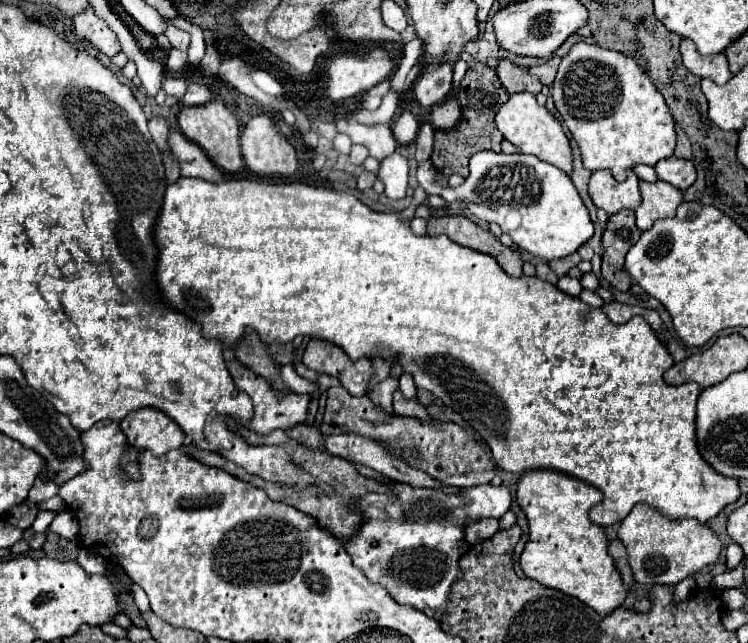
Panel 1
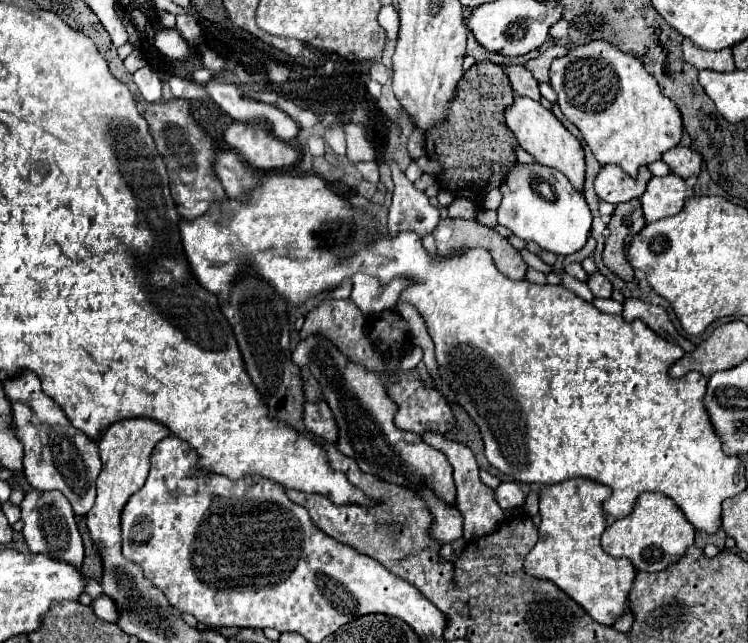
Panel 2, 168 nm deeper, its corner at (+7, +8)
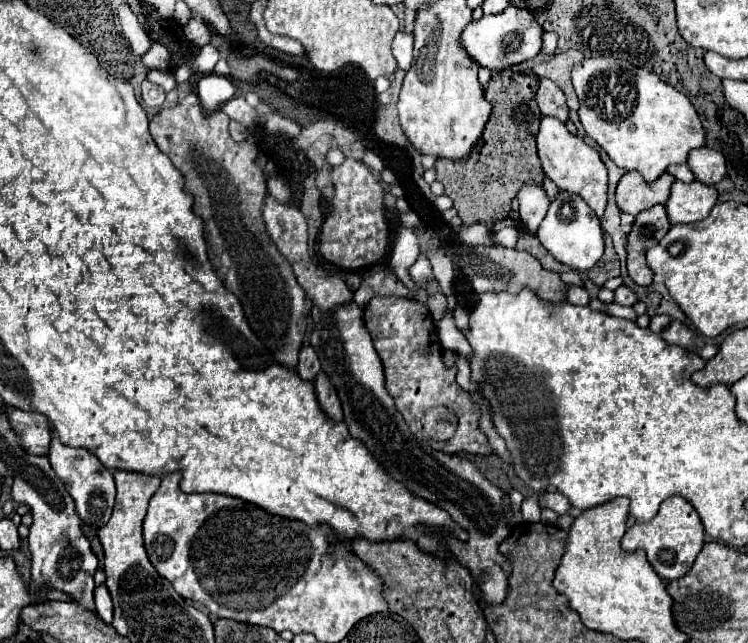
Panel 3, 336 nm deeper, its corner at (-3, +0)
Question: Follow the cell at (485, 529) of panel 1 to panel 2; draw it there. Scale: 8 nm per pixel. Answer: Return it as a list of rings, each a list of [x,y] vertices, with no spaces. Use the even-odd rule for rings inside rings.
[[[305,400],[303,424],[305,424],[307,432],[315,434],[317,438],[321,438],[321,440],[325,440],[329,444],[337,444],[337,426],[333,422],[333,414],[331,414],[325,400],[315,402],[315,404]]]

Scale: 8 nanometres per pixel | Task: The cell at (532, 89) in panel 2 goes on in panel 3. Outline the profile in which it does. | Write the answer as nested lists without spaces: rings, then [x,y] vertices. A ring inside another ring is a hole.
[[[539,78],[539,88],[535,94],[535,100],[537,100],[541,114],[567,122],[569,108],[565,104],[565,94],[561,92],[561,88],[555,82],[551,82],[549,78]]]

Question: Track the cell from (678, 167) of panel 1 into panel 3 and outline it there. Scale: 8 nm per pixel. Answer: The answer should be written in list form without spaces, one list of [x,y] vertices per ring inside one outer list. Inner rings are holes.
[[[707,146],[693,150],[689,154],[687,164],[689,164],[691,172],[695,174],[695,178],[703,184],[709,184],[709,186],[715,186],[727,174],[723,154],[713,148],[707,148]]]

